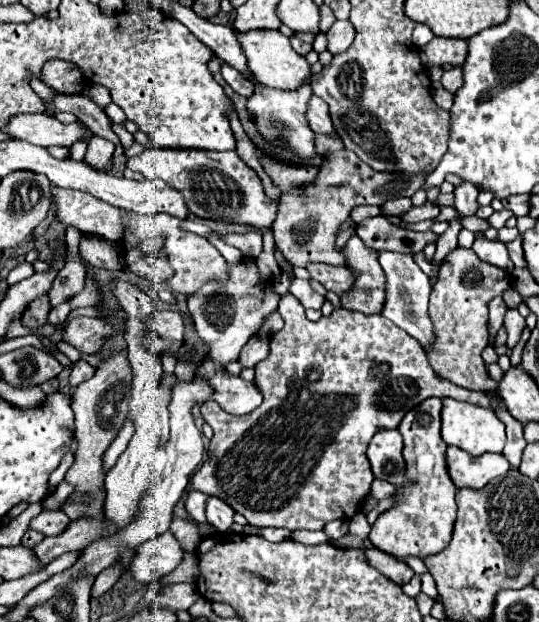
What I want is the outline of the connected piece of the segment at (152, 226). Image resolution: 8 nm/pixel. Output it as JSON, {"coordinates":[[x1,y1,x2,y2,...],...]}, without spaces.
{"coordinates":[[127,213,127,215,131,215,131,231,133,231,135,239,143,239,145,235,149,235,149,237,151,235,165,235,165,251,167,251,171,267,175,269,173,279,167,281,167,287,173,293,181,293,181,295,189,297,207,281,213,281,213,279,225,281,227,279,227,265,225,265,223,255,205,237,183,231,179,227,181,219,171,217,171,215,163,215,163,213,155,215,155,217,143,217,137,213]]}

